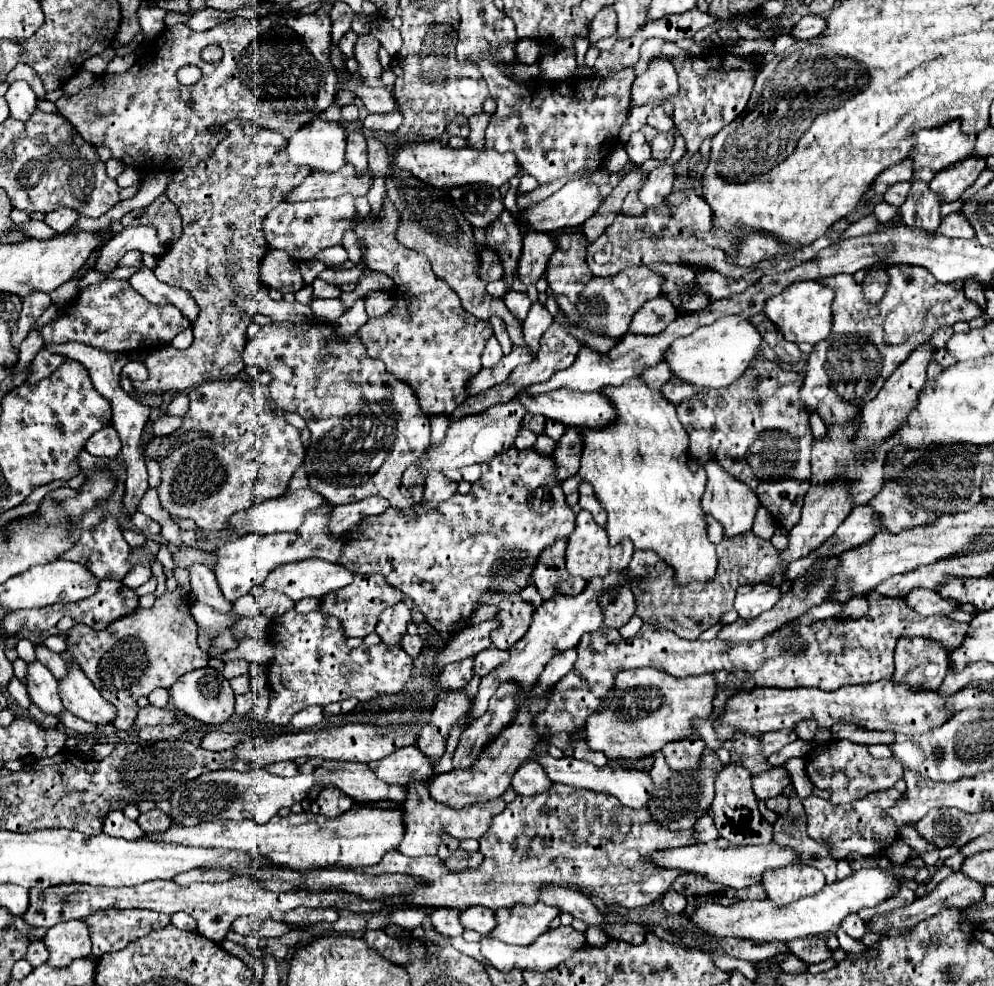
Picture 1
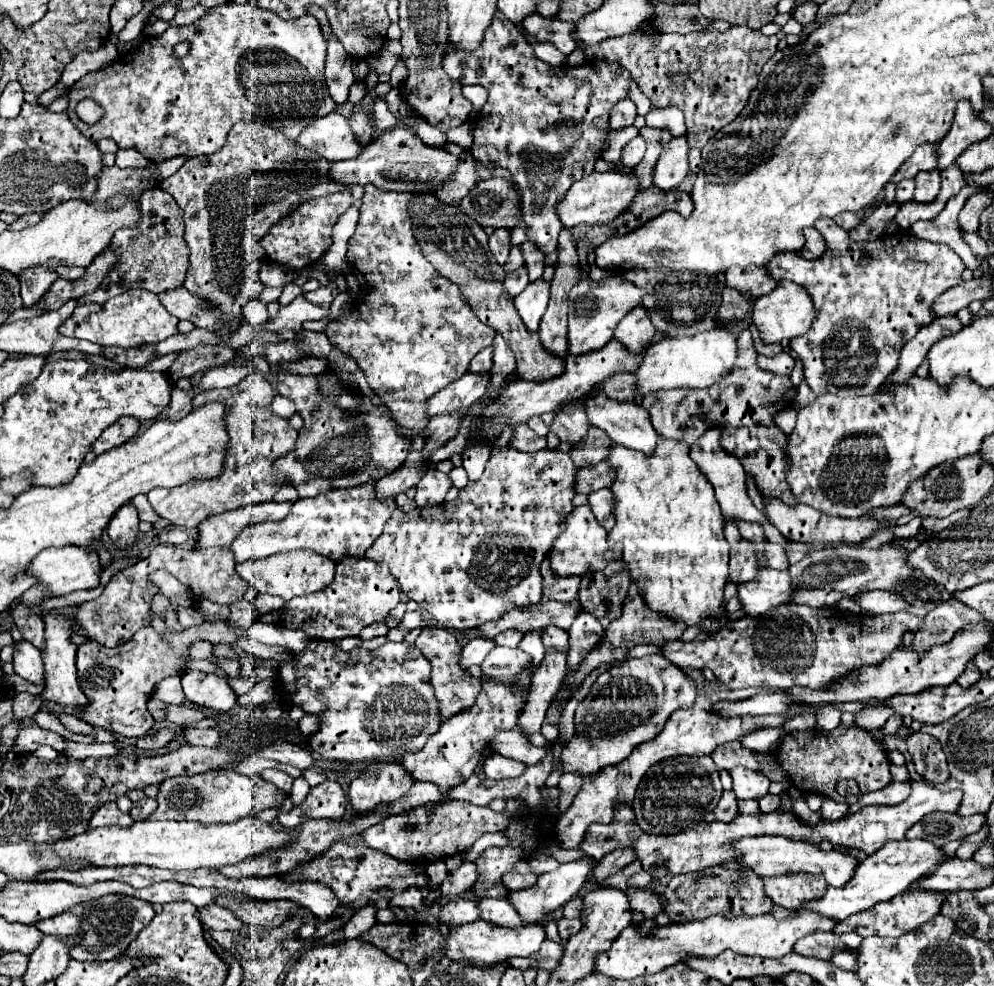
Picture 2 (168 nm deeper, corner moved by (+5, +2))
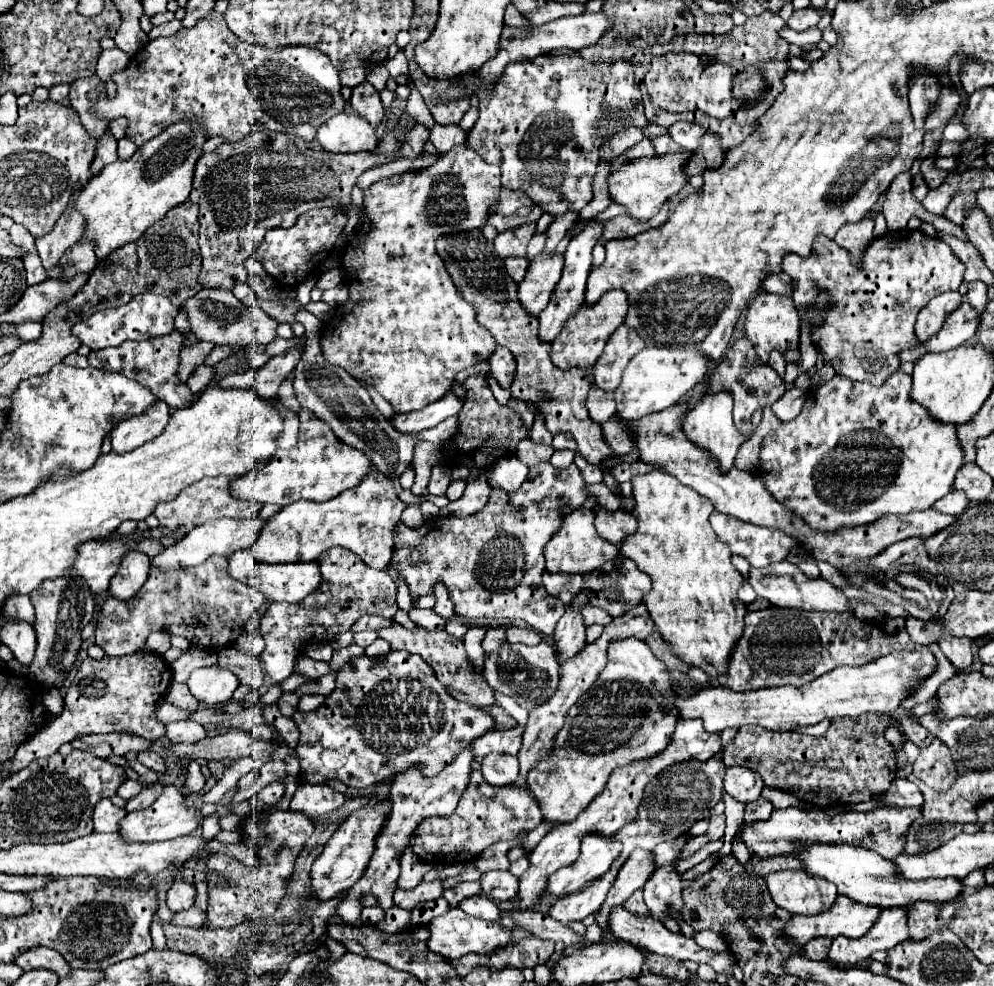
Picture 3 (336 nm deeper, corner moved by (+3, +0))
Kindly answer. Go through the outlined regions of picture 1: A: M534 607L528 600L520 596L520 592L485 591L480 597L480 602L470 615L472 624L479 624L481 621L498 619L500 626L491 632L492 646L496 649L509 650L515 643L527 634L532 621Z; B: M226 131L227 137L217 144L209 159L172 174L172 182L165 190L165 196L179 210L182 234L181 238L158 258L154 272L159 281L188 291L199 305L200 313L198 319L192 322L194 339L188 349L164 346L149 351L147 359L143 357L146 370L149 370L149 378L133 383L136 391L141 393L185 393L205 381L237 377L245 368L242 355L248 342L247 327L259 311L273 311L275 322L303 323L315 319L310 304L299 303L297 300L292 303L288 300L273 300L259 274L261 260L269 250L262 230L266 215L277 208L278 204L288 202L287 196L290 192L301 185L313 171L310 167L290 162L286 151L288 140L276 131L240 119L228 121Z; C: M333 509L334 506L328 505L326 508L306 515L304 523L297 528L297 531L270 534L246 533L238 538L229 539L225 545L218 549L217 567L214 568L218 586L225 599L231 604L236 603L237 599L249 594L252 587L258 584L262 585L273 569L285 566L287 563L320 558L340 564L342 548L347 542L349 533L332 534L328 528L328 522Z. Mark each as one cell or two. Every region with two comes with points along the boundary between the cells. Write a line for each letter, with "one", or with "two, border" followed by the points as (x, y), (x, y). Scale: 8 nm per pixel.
A: one
B: one
C: one

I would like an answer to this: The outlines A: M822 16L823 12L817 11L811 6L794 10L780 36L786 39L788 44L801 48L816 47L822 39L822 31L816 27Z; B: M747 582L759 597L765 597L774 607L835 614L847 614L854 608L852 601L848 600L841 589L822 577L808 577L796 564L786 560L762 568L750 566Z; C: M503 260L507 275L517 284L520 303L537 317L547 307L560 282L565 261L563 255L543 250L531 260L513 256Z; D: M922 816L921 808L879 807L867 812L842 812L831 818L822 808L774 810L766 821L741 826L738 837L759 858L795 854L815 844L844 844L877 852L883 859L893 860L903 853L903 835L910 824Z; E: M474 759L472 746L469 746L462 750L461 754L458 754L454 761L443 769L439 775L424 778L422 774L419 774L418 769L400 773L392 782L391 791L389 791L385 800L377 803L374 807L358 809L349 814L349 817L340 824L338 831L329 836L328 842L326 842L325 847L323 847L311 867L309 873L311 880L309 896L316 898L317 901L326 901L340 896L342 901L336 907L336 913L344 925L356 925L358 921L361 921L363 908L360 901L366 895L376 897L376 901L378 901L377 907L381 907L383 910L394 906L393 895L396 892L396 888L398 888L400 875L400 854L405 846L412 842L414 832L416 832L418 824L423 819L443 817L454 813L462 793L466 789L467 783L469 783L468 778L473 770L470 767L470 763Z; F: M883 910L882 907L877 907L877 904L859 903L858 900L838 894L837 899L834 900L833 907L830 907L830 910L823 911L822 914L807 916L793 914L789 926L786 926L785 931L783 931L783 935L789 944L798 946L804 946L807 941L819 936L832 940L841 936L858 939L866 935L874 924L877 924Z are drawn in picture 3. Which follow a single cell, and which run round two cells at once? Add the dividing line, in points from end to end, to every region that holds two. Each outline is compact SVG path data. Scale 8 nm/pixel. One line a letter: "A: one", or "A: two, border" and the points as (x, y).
A: two, border (786, 25), (794, 30), (803, 30), (815, 26)
B: one
C: two, border (529, 260), (525, 273), (516, 283)
D: one
E: two, border (386, 799), (390, 810), (375, 838), (369, 861), (357, 881), (338, 895)
F: one

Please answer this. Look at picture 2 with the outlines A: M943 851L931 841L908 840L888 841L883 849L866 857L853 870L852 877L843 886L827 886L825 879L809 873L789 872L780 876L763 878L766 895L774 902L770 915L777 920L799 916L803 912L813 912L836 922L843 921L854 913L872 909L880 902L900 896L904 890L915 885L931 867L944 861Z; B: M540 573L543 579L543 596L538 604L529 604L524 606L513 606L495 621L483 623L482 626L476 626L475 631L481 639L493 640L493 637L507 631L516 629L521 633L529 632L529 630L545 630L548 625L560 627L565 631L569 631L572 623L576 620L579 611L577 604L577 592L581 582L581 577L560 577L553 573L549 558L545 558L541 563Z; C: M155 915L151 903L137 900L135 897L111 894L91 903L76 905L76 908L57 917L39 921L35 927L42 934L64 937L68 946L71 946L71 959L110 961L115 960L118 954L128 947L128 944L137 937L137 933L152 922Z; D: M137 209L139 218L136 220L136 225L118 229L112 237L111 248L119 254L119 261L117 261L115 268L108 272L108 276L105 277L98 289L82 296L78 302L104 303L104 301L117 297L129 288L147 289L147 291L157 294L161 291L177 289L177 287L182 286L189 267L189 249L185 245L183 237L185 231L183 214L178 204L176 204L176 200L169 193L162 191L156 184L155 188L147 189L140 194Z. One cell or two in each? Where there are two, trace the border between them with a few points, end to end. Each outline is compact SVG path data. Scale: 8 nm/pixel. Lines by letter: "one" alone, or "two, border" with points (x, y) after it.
A: two, border (826, 885), (818, 897), (806, 900), (795, 908), (774, 904)
B: two, border (543, 596), (560, 601), (576, 601)
C: one
D: one

